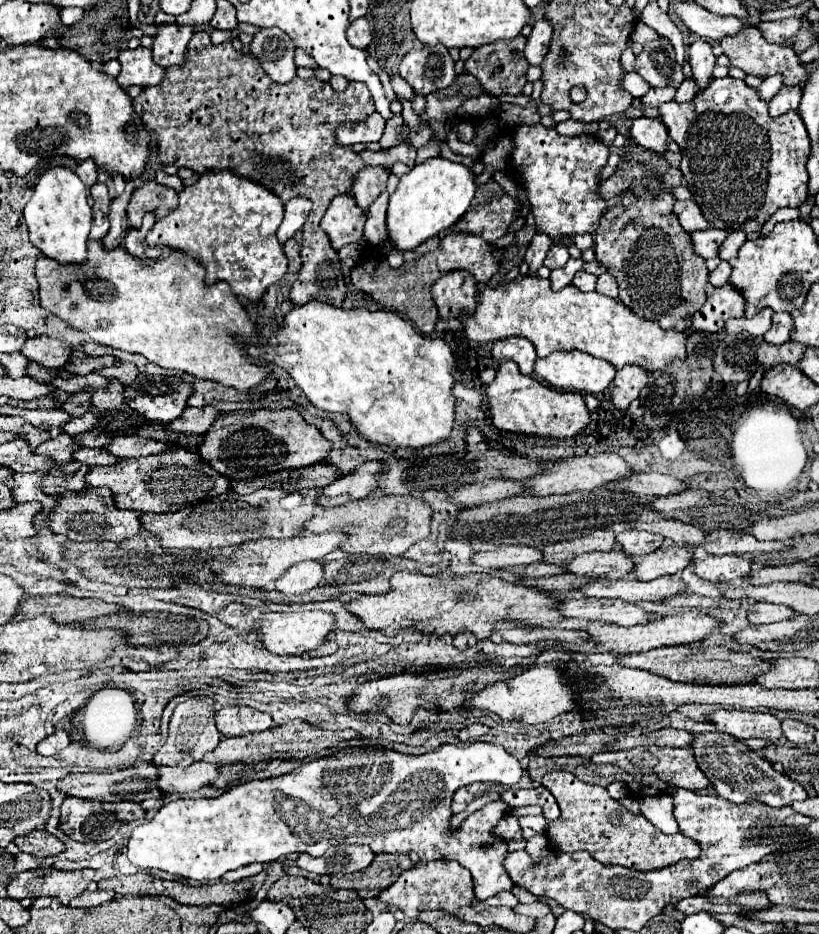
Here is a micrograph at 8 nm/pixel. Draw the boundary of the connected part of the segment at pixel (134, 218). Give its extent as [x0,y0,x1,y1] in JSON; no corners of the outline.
[126,180,178,228]

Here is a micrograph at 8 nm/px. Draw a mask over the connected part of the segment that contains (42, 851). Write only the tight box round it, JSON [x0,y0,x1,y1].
[14,830,66,858]

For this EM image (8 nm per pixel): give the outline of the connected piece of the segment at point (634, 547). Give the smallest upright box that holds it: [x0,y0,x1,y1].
[616,528,664,556]

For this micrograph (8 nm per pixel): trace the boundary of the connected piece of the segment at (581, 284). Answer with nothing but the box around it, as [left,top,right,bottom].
[572,270,596,292]

